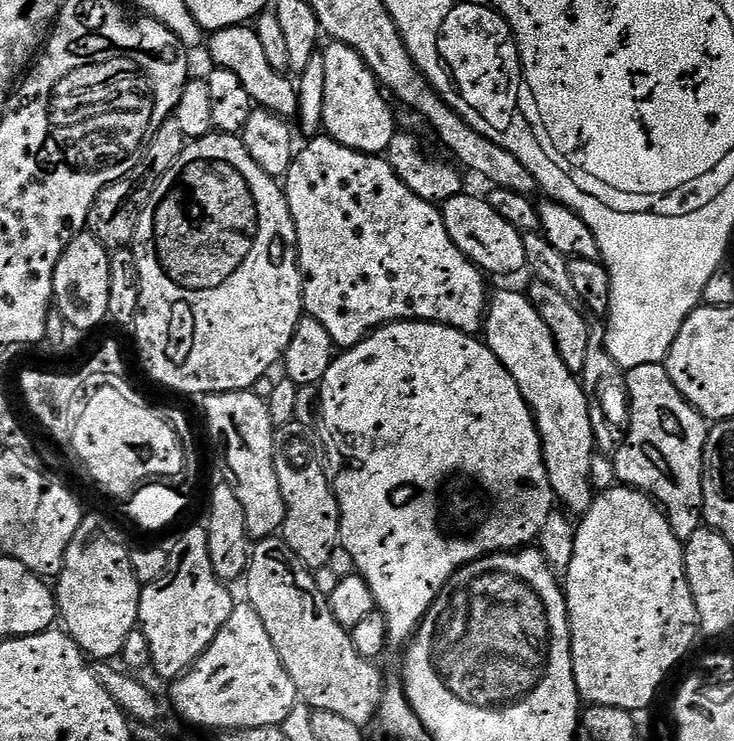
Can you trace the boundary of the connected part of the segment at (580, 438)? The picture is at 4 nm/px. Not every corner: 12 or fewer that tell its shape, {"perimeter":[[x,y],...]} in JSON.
{"perimeter":[[523,291],[491,297],[488,349],[536,418],[552,495],[594,499],[588,393]]}

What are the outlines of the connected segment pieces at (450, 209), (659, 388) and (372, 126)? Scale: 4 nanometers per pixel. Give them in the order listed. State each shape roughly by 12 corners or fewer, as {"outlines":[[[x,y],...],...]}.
{"outlines":[[[487,199],[442,205],[446,230],[481,272],[528,266],[524,233]],[[664,364],[627,369],[616,480],[680,541],[702,527],[709,425]],[[332,42],[323,131],[387,153],[398,125],[368,63]]]}

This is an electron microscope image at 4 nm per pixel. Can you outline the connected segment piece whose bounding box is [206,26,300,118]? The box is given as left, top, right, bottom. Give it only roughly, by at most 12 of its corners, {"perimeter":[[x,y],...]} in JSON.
{"perimeter":[[255,27],[207,41],[215,67],[246,86],[253,105],[297,115],[297,85],[274,70]]}

